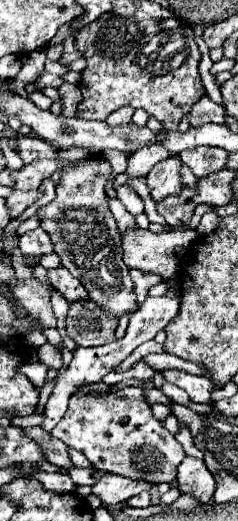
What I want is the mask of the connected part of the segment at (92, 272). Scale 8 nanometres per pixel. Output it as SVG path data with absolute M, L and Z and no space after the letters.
M88 157L78 161L78 167L62 171L60 185L56 187L56 199L38 211L42 229L50 235L54 251L80 283L88 289L90 299L112 317L120 319L126 313L138 309L134 283L128 267L122 261L122 239L108 211L108 195L104 185L112 179L112 167L104 157Z

